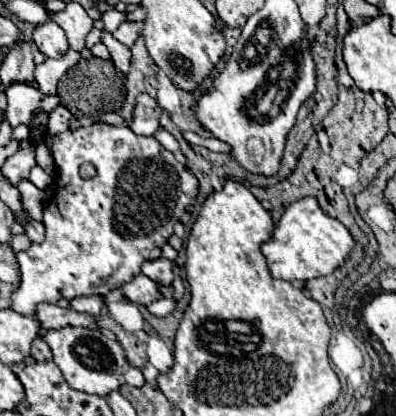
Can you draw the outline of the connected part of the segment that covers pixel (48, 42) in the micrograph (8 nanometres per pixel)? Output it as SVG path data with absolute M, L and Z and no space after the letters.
M47 21L45 25L37 25L35 33L33 33L33 41L35 41L37 49L43 55L53 57L53 59L65 55L67 49L69 49L65 31L57 23L53 23L53 21Z

